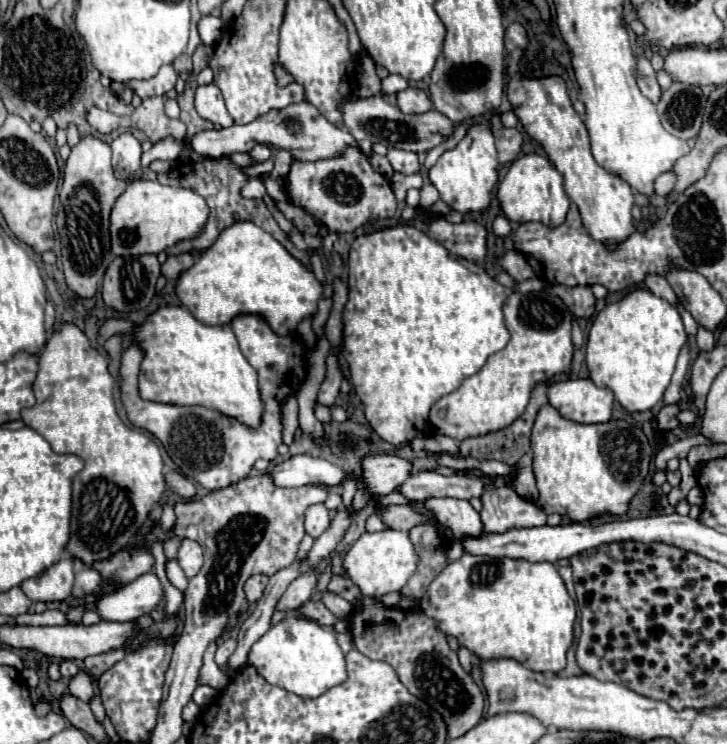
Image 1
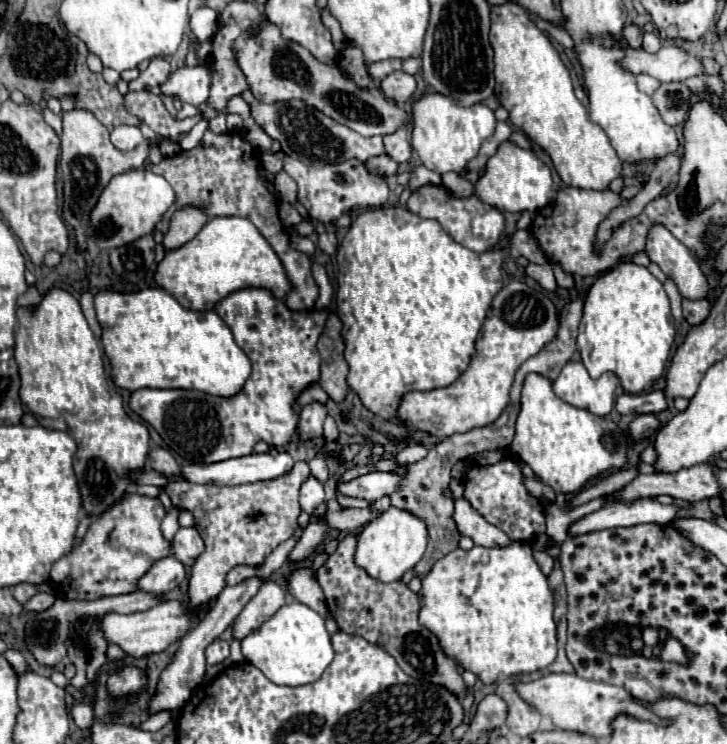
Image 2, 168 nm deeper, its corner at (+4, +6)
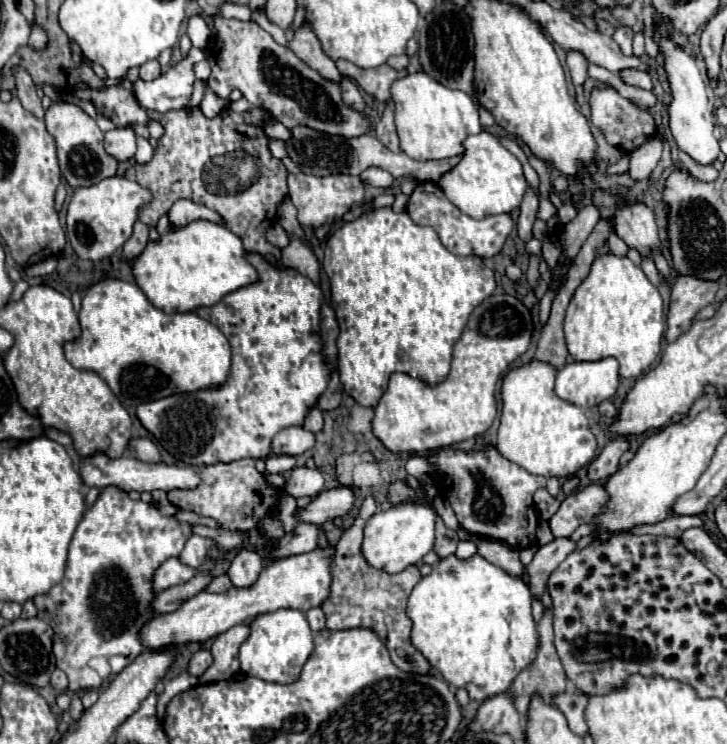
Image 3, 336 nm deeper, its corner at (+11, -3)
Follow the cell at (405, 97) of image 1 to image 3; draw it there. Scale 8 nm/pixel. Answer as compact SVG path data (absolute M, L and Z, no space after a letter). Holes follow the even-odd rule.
M337 61L337 69L353 79L365 93L369 93L371 97L375 97L377 101L385 103L391 99L391 83L397 79L397 77L403 77L405 71L395 71L391 69L389 65L381 65L381 67L375 67L375 69L361 69L349 61Z

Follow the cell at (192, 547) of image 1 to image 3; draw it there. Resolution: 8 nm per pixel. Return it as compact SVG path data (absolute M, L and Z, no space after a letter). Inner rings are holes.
M191 535L189 541L185 543L185 549L179 555L179 559L189 567L195 567L195 569L201 567L209 559L209 543L213 543L213 541L207 537Z

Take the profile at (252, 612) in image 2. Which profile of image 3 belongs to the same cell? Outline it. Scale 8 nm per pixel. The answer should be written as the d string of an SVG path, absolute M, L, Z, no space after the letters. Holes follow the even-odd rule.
M241 623L231 627L229 631L215 637L211 645L213 665L205 671L205 675L199 677L199 683L217 683L221 679L229 679L229 675L235 675L239 671L239 645L247 639L249 625Z

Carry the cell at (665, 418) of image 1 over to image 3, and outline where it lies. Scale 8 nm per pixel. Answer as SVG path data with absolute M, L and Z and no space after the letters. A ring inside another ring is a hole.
M615 437L611 439L603 451L593 459L593 463L589 463L587 467L587 477L593 483L603 483L607 477L611 477L617 467L619 467L619 457L627 451L629 443L623 437Z

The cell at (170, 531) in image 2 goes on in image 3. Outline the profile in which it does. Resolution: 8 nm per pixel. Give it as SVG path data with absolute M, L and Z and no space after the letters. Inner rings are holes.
M151 491L151 497L153 497L153 503L155 503L165 515L175 515L175 513L177 513L177 507L169 503L165 491Z

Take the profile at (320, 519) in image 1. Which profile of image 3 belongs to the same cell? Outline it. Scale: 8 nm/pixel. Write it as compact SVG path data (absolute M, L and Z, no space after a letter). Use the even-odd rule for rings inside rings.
M293 467L285 483L285 491L289 491L295 499L305 495L315 497L319 491L323 491L323 475L317 469Z

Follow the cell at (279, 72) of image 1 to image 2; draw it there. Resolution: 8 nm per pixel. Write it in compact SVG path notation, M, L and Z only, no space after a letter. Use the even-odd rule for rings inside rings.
M270 22L262 24L258 36L242 34L236 40L234 50L238 54L238 66L248 78L252 94L262 102L284 102L300 98L308 106L318 108L326 116L366 138L388 136L408 124L408 112L396 102L386 100L378 88L356 86L350 78L346 78L346 74L342 74L338 66L322 64L300 44L284 40L280 30Z

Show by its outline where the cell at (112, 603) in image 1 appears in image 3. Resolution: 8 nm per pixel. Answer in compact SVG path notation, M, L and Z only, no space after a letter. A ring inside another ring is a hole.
M171 557L155 571L153 589L155 591L165 591L165 589L169 589L173 585L187 583L193 575L195 575L195 569L191 569L189 565L181 563L179 557Z

